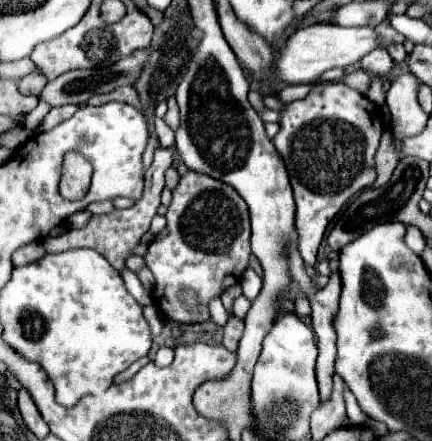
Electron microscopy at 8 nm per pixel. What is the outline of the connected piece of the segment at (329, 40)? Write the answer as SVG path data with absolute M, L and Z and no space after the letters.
M323 22L299 28L279 50L279 58L275 62L277 76L287 84L315 84L319 76L329 68L347 68L357 64L365 54L379 48L379 36L373 28L357 26L345 28L339 24Z

